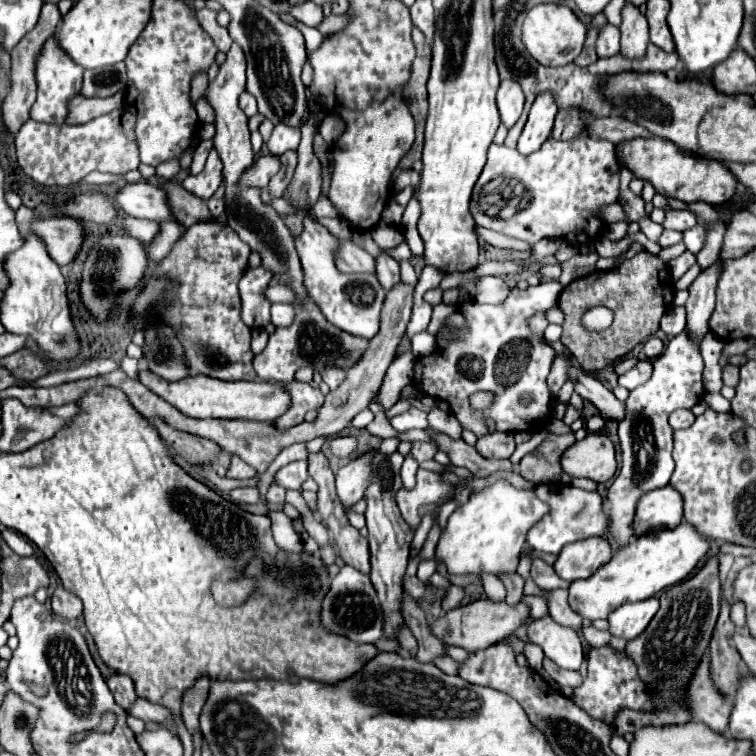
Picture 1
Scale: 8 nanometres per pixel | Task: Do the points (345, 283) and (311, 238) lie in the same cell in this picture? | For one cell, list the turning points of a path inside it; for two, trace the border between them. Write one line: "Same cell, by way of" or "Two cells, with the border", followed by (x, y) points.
Same cell, by way of (342, 281)

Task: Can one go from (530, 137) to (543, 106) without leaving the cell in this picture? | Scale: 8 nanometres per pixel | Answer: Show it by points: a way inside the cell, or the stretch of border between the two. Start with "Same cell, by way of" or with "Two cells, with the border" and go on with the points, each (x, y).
Same cell, by way of (538, 123)

